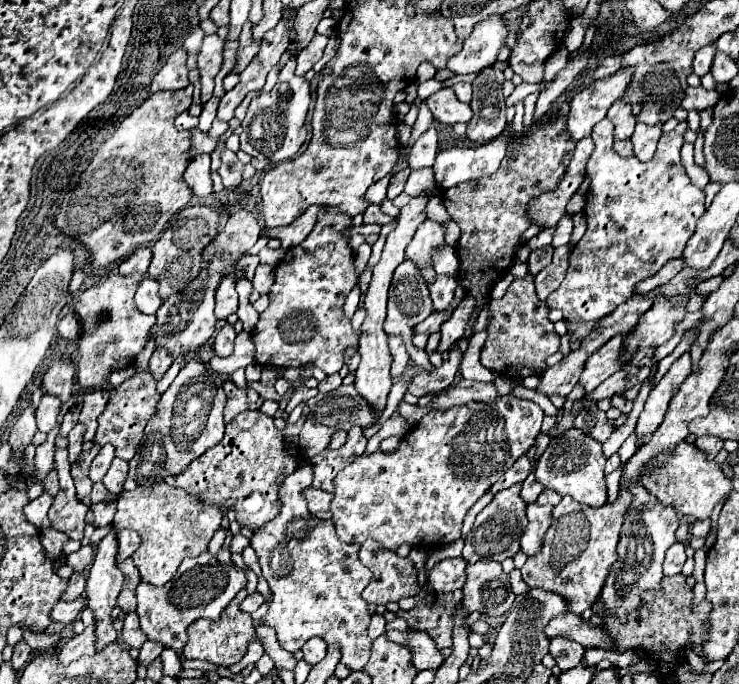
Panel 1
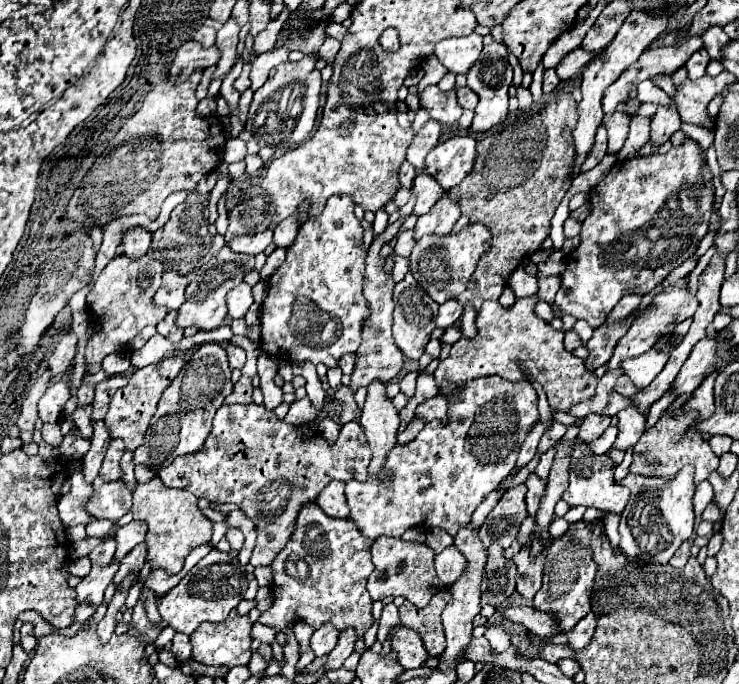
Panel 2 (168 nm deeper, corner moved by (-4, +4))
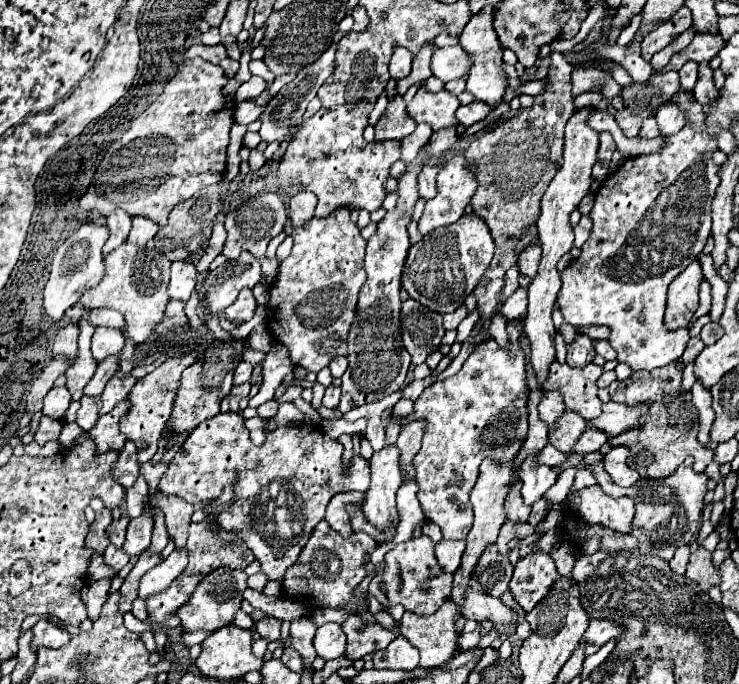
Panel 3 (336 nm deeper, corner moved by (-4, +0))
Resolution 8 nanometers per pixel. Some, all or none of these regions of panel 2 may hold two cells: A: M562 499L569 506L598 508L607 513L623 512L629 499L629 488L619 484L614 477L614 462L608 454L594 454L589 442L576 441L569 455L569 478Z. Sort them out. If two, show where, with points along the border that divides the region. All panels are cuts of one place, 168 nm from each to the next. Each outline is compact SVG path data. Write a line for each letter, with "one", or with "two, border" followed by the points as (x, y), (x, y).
A: one

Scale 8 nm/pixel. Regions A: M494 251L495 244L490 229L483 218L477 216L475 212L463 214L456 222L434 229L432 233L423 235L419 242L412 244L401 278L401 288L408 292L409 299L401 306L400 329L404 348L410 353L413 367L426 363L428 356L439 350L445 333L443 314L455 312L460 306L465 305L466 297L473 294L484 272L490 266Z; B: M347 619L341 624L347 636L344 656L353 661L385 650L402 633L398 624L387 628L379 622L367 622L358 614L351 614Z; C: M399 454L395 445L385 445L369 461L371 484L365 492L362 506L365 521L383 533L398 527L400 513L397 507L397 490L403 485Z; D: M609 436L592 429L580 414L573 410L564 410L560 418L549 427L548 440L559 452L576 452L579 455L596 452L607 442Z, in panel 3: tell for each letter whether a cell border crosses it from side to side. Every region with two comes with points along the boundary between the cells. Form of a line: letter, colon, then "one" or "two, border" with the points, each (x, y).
A: two, border (409, 299), (415, 299), (421, 305), (442, 315)
B: one
C: one
D: two, border (588, 426), (576, 439), (572, 446), (573, 451)

